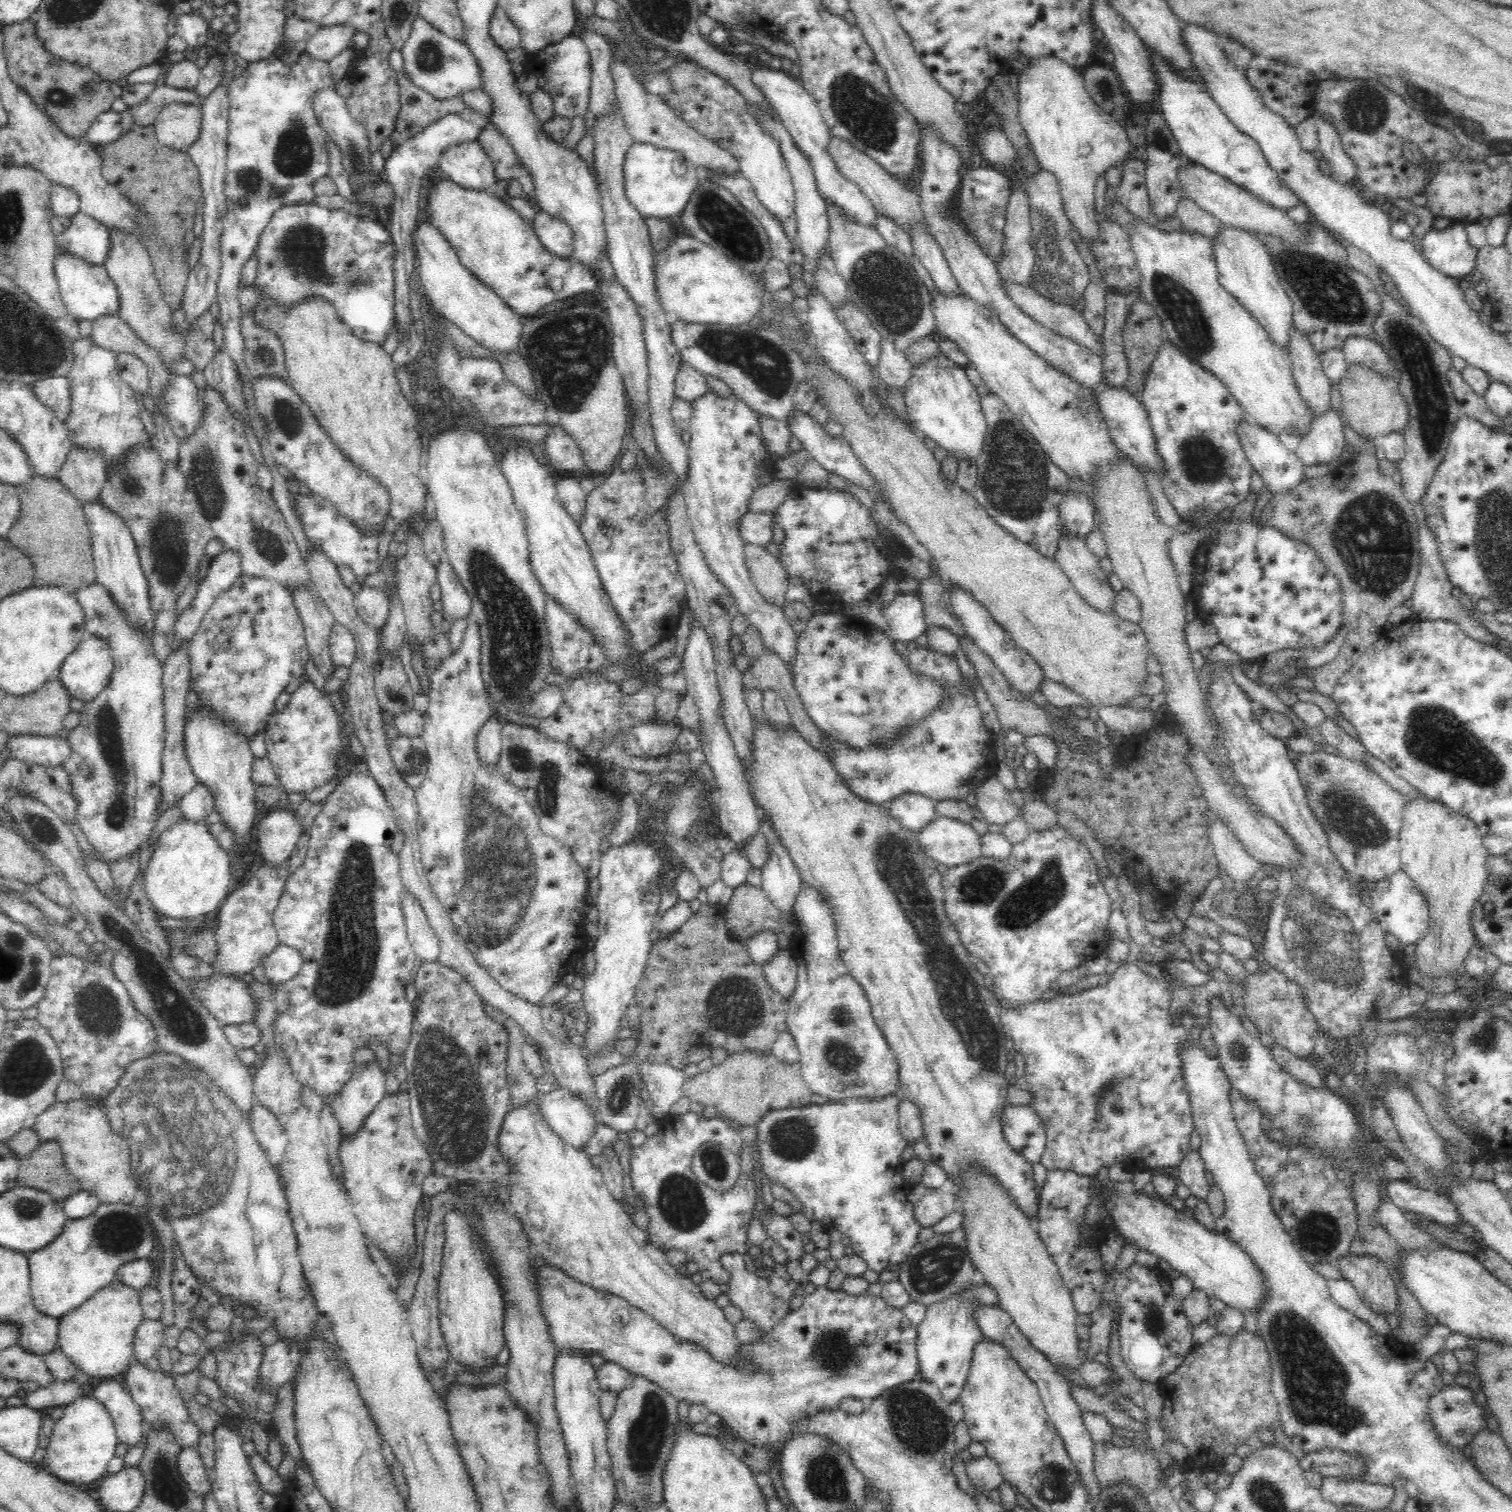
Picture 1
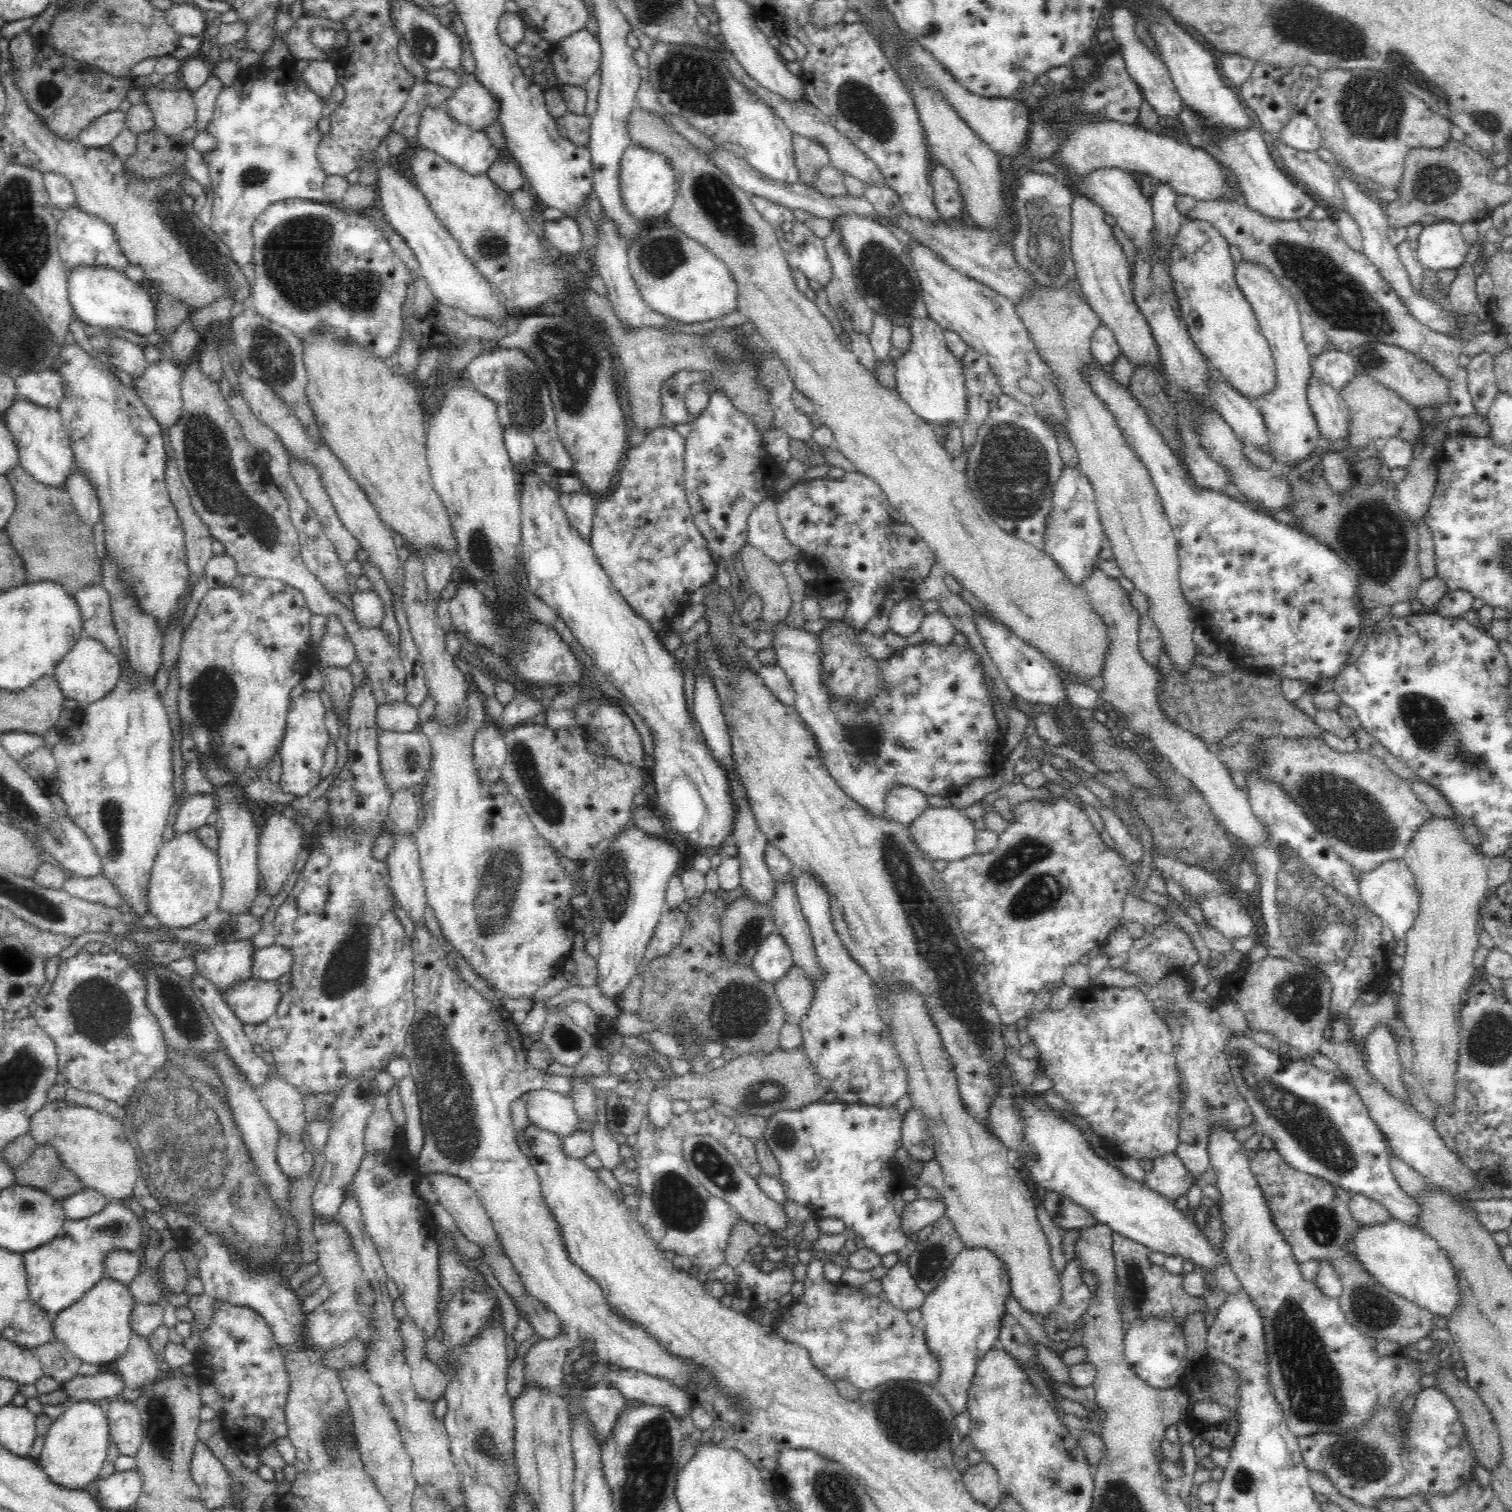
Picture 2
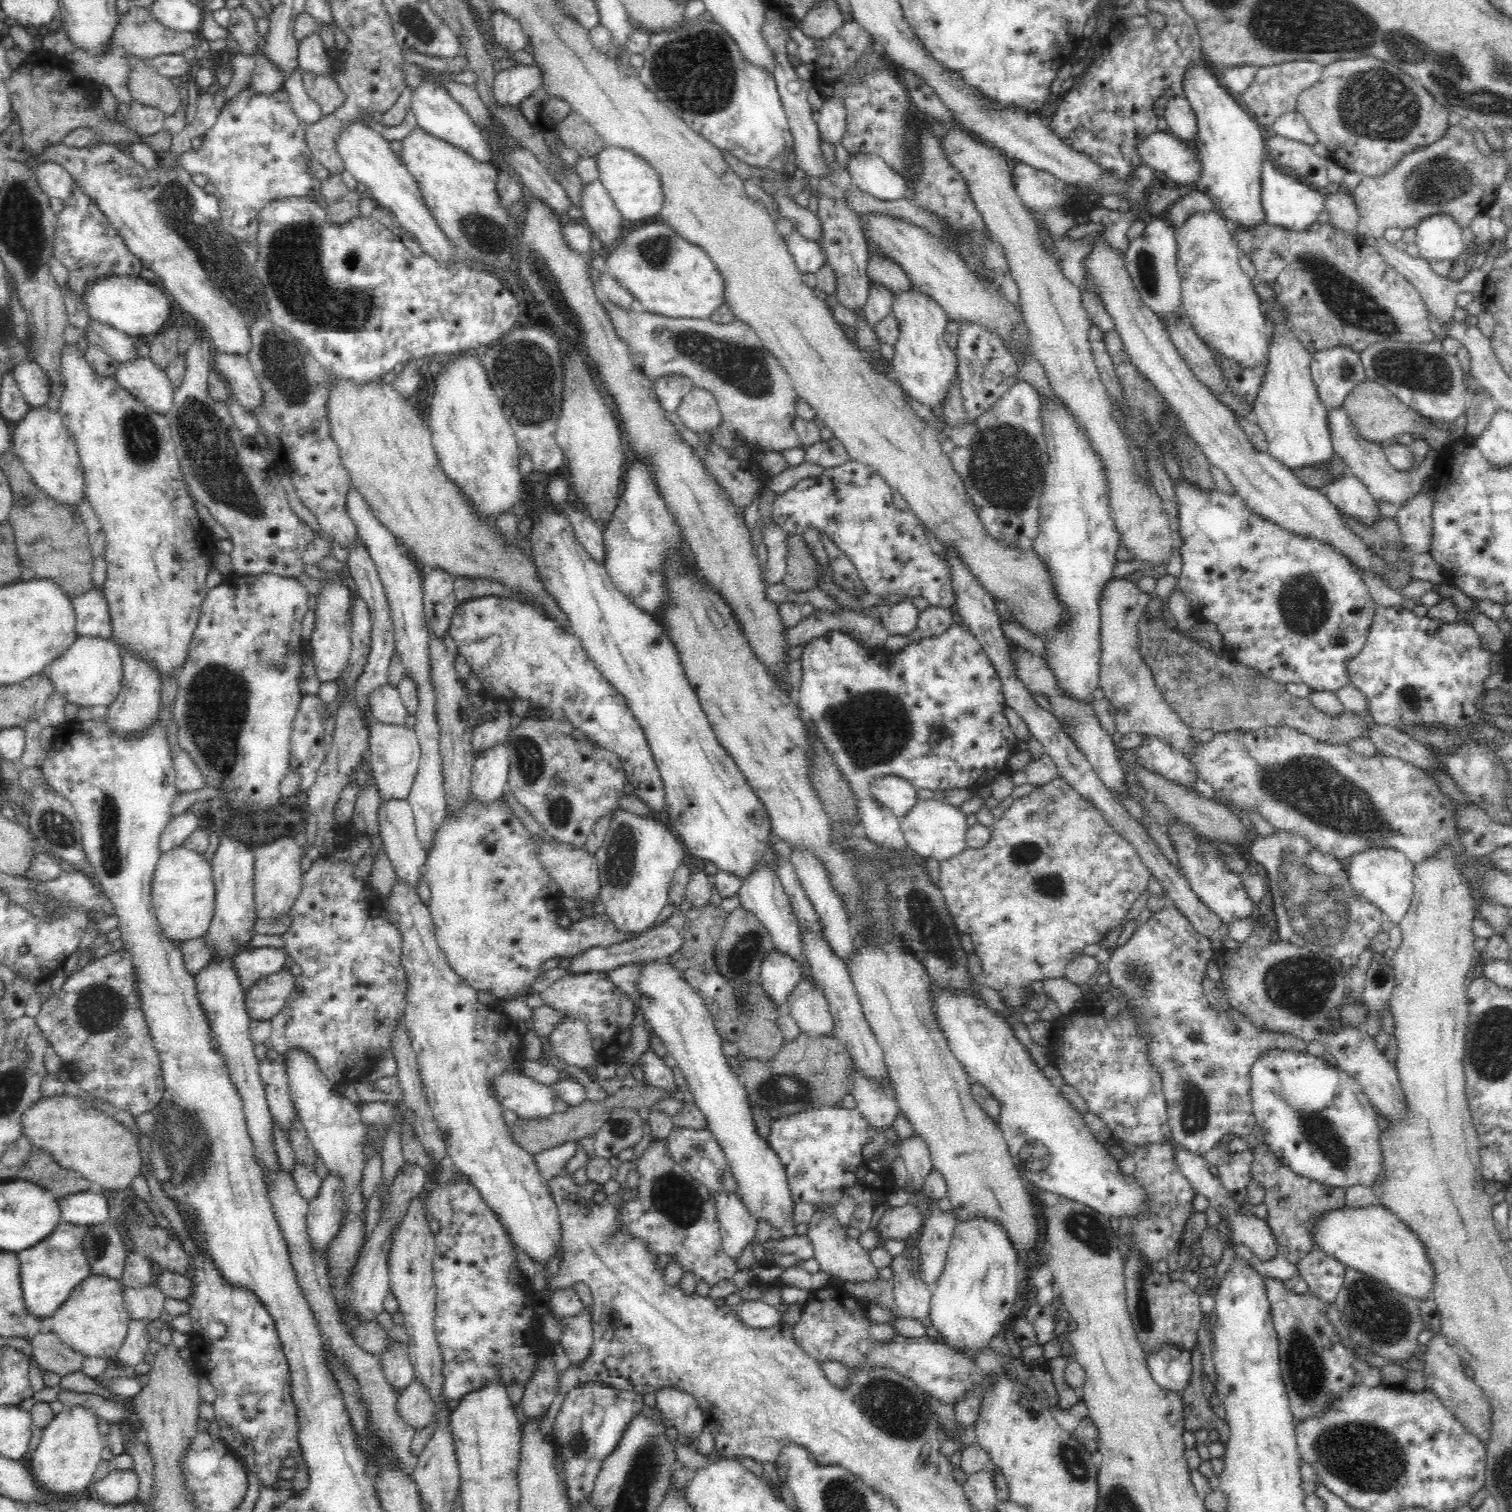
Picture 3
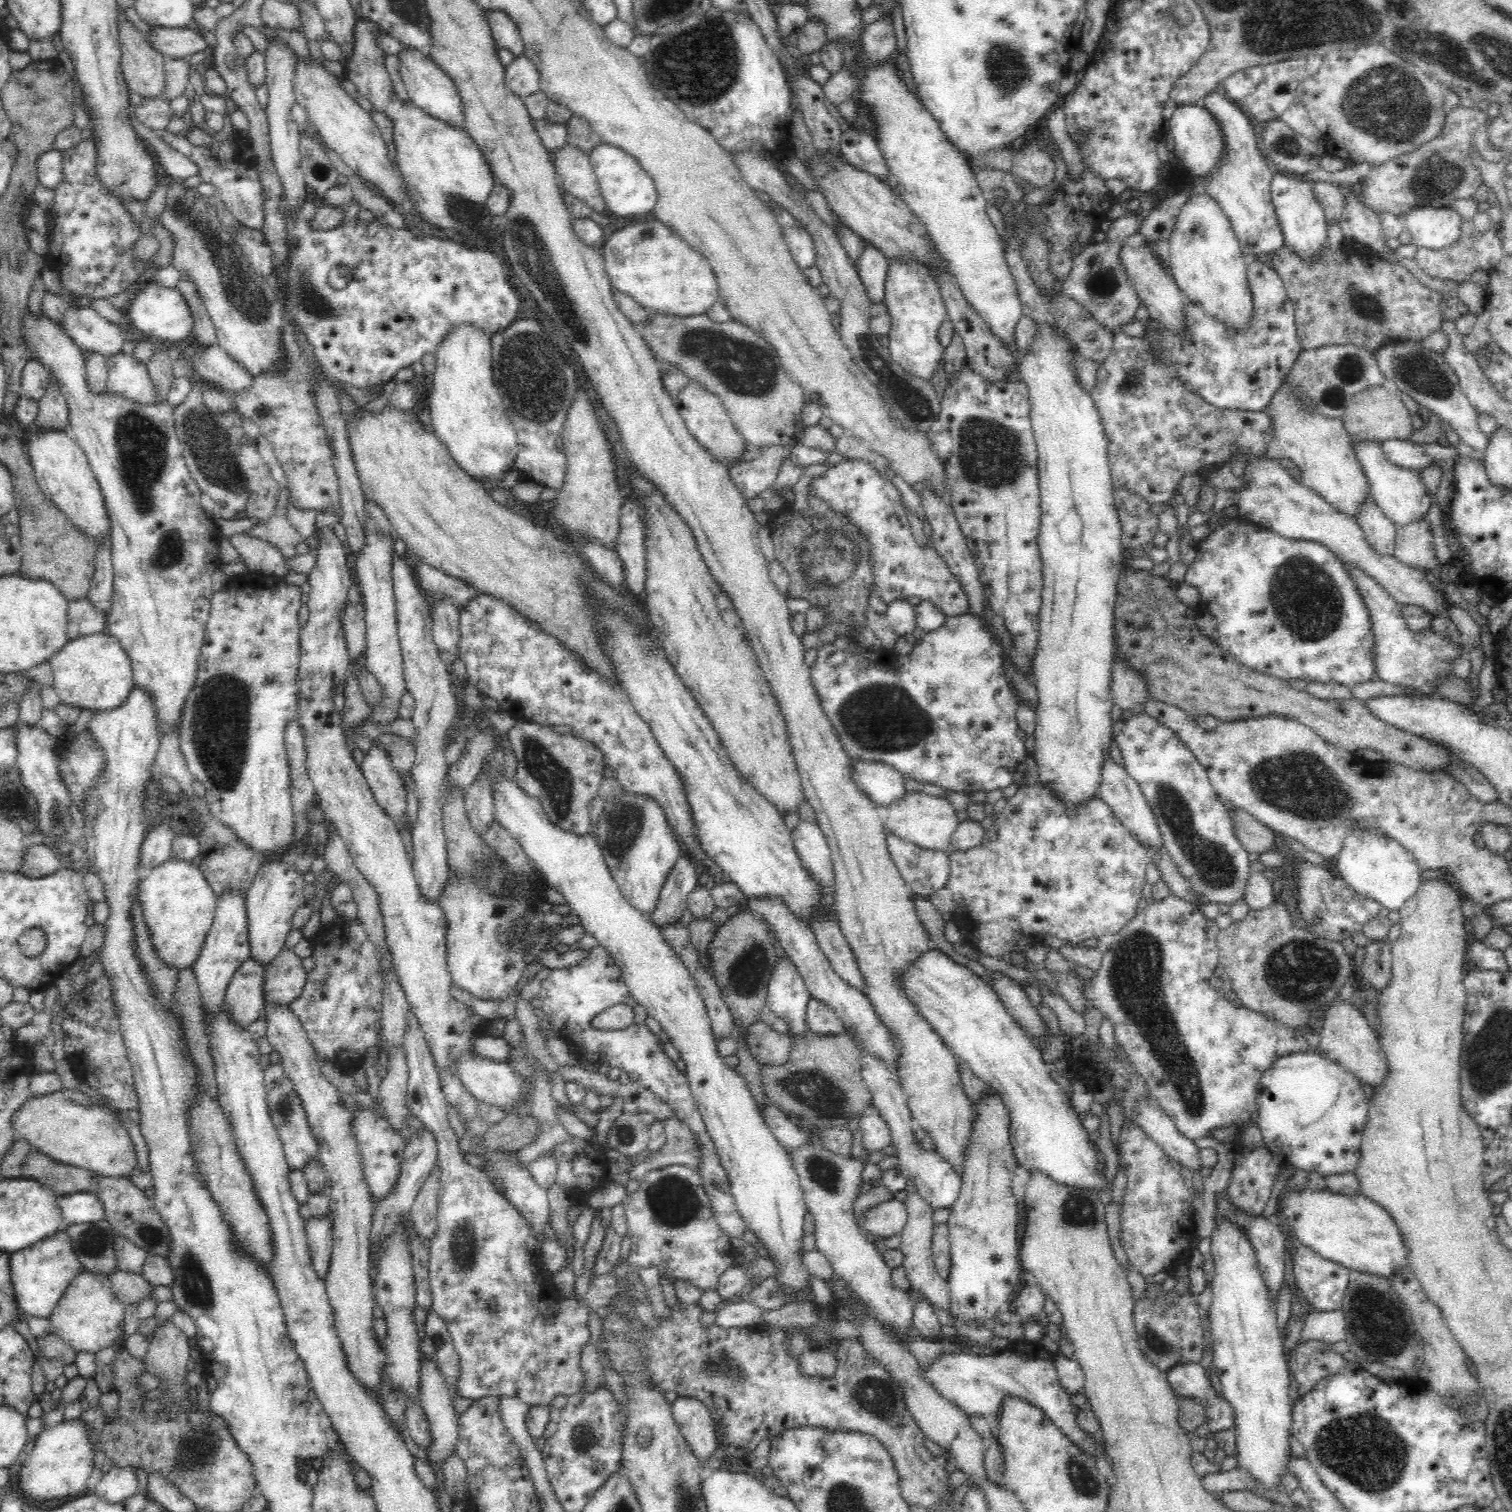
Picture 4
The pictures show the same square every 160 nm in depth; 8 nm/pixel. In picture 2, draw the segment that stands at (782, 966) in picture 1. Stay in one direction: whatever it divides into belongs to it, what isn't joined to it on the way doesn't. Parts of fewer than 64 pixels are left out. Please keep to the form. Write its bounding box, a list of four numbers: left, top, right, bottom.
[774,964,812,1022]

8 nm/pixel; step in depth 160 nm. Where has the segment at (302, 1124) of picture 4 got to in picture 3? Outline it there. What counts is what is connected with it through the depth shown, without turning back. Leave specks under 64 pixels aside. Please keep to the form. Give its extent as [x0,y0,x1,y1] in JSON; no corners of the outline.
[258,1057,298,1132]

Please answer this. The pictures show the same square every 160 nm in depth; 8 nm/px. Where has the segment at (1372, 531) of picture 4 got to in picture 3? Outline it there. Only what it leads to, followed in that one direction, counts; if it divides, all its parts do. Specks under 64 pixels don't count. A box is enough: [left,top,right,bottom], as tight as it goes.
[1318,473,1381,527]

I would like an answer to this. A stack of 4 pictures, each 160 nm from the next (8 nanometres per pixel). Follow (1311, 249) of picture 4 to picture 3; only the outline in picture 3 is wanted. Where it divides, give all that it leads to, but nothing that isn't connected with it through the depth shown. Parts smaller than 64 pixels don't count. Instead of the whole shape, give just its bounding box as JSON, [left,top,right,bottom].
[1260,153,1325,230]

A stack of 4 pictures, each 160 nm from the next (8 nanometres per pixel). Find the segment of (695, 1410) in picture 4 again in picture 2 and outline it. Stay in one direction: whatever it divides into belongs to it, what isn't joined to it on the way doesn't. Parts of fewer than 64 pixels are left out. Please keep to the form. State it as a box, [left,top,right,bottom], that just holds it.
[587,1363,692,1417]

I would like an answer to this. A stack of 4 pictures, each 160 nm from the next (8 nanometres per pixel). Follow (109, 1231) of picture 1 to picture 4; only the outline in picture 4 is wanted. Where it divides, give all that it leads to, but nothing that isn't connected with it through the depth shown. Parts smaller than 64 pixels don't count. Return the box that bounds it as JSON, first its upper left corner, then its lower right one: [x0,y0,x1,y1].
[10,1226,84,1318]

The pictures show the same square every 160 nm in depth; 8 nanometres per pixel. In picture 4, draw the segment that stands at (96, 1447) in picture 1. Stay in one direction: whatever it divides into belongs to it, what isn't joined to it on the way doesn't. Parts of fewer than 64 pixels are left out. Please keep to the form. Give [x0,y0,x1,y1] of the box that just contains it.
[21,1417,95,1502]

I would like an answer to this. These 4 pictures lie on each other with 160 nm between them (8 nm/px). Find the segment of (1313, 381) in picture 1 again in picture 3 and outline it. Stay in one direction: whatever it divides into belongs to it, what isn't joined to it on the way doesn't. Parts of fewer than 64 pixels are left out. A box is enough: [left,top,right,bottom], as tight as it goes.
[1326,406,1439,507]

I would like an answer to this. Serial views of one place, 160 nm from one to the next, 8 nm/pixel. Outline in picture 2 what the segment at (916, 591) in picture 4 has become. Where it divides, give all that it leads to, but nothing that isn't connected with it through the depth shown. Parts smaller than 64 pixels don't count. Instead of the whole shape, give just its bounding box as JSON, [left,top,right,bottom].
[775,472,935,630]

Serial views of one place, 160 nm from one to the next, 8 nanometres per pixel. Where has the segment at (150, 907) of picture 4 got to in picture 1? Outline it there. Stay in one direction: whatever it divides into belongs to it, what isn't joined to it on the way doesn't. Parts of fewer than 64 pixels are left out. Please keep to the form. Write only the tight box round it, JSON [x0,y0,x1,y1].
[146,819,232,918]

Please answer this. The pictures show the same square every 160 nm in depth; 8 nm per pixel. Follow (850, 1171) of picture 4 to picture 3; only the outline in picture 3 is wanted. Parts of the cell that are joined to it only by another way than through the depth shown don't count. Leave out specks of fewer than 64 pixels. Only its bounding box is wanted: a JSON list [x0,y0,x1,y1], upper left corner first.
[806,1208,878,1283]

